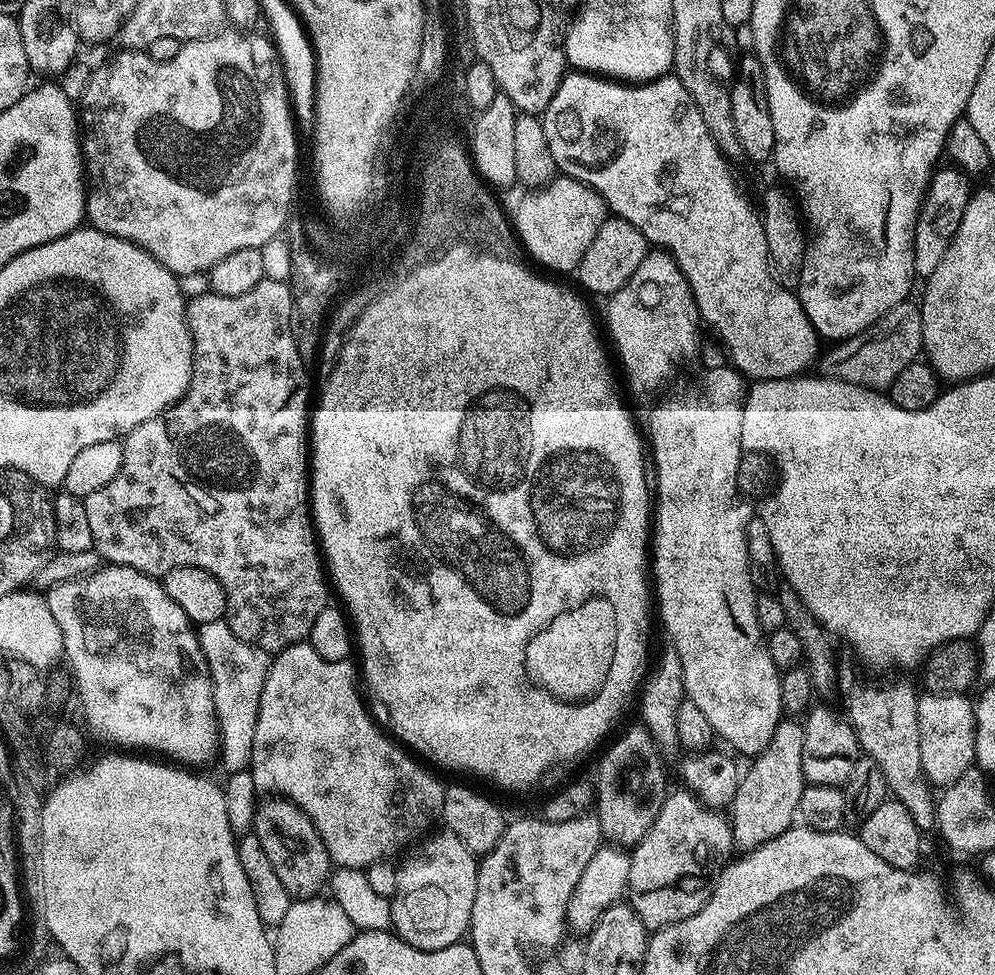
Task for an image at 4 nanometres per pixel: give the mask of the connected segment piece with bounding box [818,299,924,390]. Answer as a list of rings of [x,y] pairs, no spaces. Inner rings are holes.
[[[911,299],[903,300],[901,304],[891,308],[880,321],[870,325],[864,332],[829,347],[832,349],[825,356],[823,353],[819,357],[819,375],[830,380],[857,384],[863,388],[887,390],[892,387],[894,378],[902,374],[904,367],[919,357],[916,355],[921,355],[924,347],[922,324],[919,303]]]

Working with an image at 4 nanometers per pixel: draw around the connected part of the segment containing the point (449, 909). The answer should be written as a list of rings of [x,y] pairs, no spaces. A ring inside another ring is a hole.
[[[444,828],[431,836],[401,857],[396,871],[396,894],[391,899],[393,931],[408,945],[427,952],[457,944],[469,931],[479,868],[475,853],[457,835]]]

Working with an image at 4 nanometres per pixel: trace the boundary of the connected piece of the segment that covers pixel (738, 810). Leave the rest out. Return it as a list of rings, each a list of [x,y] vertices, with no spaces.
[[[781,718],[766,750],[751,763],[752,769],[741,775],[738,794],[730,805],[732,838],[737,849],[757,848],[759,844],[770,842],[787,828],[793,827],[800,810],[802,790],[806,786],[802,766],[803,732],[804,725],[799,719]]]

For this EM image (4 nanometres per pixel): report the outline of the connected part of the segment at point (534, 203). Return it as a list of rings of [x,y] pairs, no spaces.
[[[560,174],[552,183],[528,194],[528,197],[517,206],[514,231],[523,251],[529,257],[532,255],[538,263],[545,264],[556,272],[575,273],[582,262],[582,254],[586,254],[586,246],[594,242],[594,234],[598,234],[598,226],[602,226],[604,219],[606,219],[606,205],[603,198],[588,185]]]

